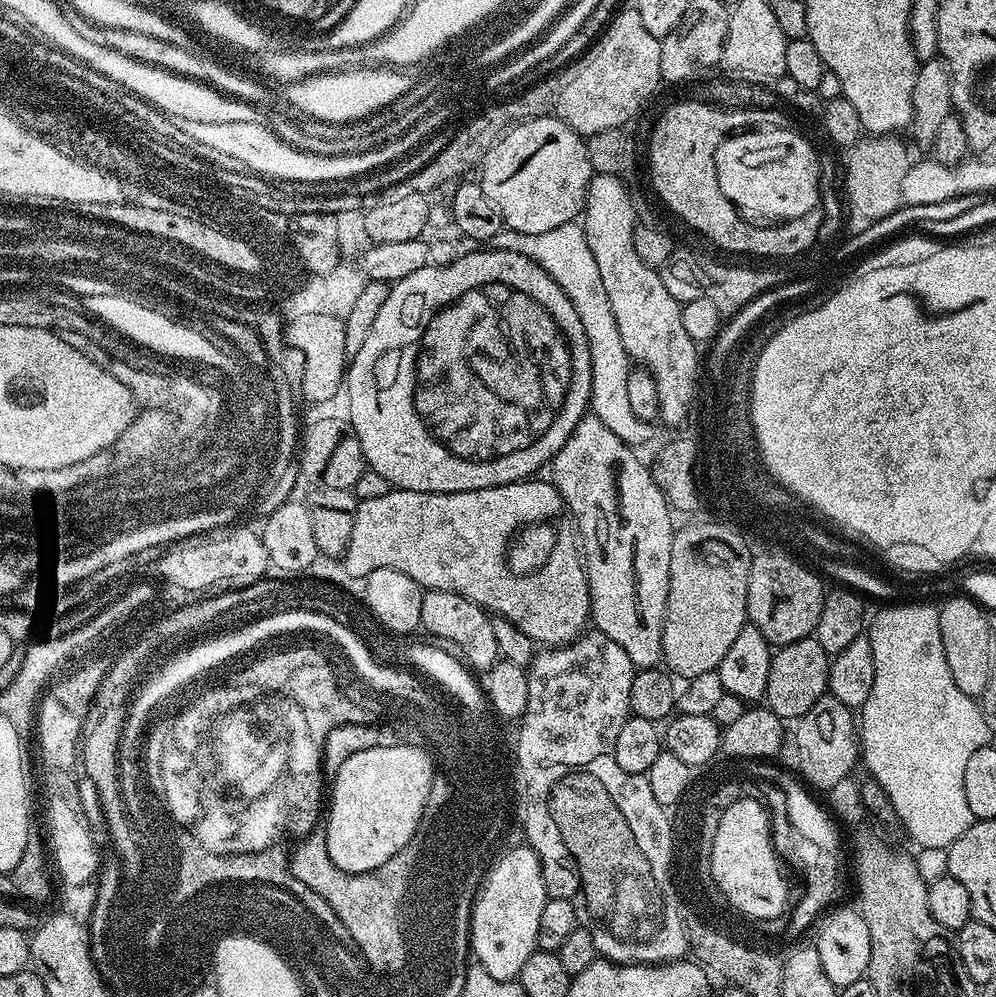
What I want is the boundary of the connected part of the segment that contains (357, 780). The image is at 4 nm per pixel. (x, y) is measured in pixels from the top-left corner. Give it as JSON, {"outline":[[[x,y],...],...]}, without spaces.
{"outline":[[[381,742],[376,748],[362,750],[351,758],[346,758],[342,770],[336,772],[330,784],[332,809],[327,809],[328,824],[326,823],[324,828],[326,850],[334,866],[347,872],[369,872],[382,866],[382,862],[390,862],[390,858],[394,858],[394,854],[398,854],[410,842],[417,826],[420,825],[430,794],[433,773],[433,757],[424,748],[412,742],[406,744]]]}

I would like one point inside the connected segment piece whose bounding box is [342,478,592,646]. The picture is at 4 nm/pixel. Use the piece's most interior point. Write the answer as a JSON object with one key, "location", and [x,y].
{"location":[453,541]}

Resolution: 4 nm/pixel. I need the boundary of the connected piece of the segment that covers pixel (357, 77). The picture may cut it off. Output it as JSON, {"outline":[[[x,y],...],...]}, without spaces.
{"outline":[[[352,66],[347,70],[325,72],[323,76],[310,76],[307,80],[297,80],[295,84],[292,84],[291,97],[296,104],[300,104],[300,107],[304,108],[307,113],[311,113],[314,118],[336,124],[341,119],[358,120],[363,117],[367,109],[382,109],[392,106],[396,99],[406,91],[410,91],[411,86],[411,76],[400,72],[399,68],[393,66]]]}

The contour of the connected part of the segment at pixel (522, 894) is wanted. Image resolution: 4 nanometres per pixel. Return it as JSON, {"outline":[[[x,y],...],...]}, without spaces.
{"outline":[[[516,846],[488,869],[472,905],[470,952],[494,978],[519,977],[526,958],[537,951],[538,922],[542,922],[542,910],[549,899],[540,859],[533,848]]]}

